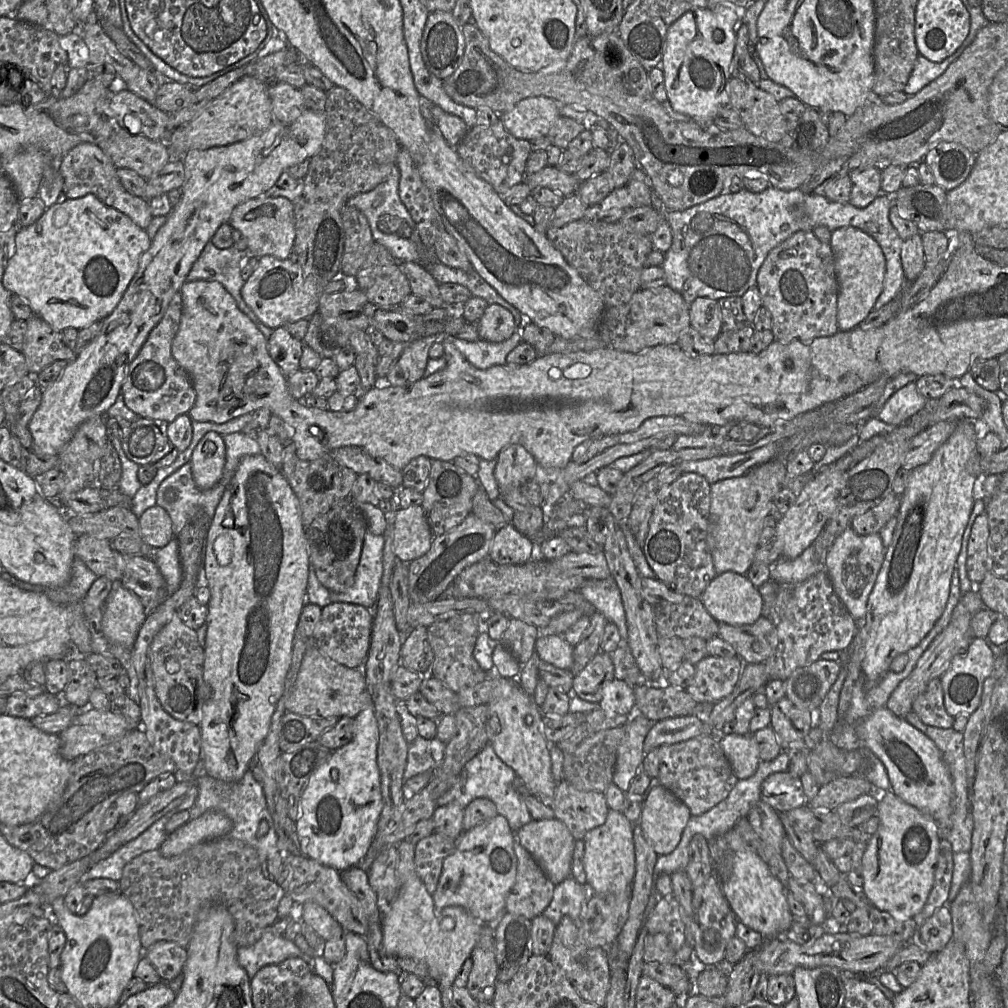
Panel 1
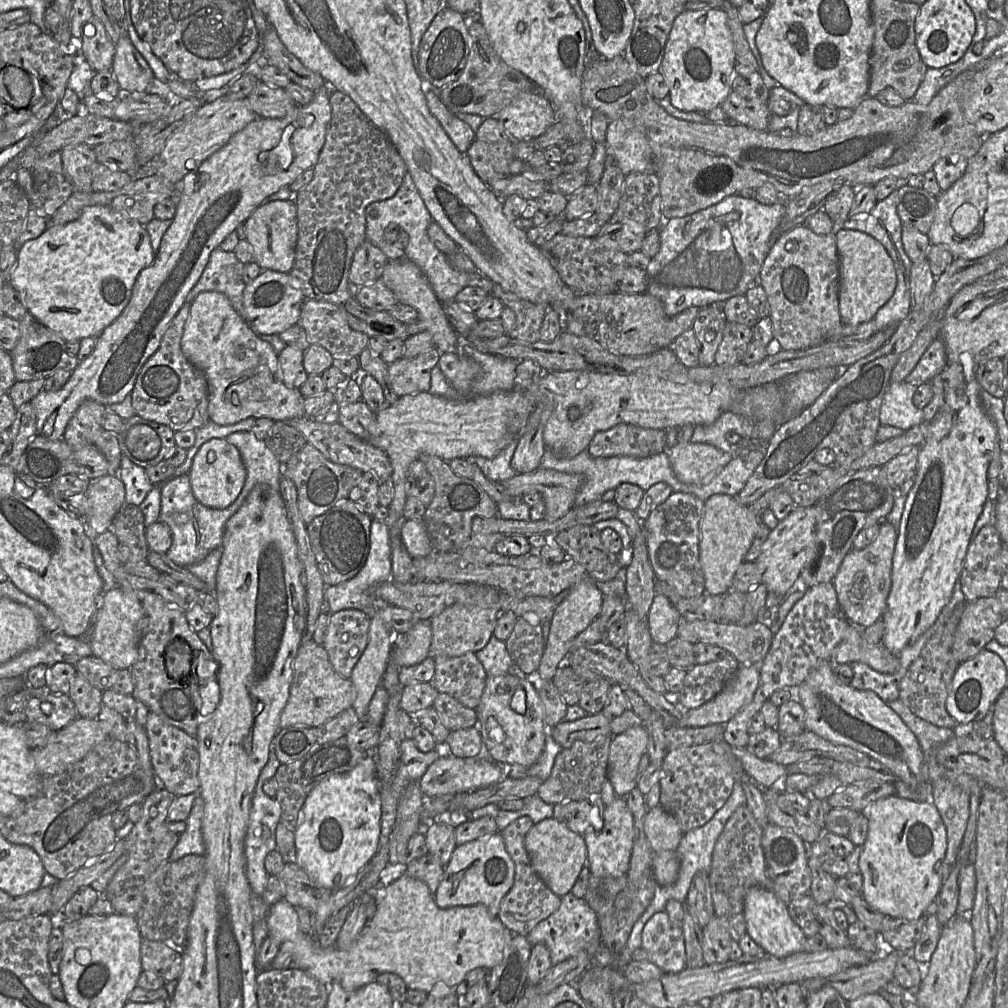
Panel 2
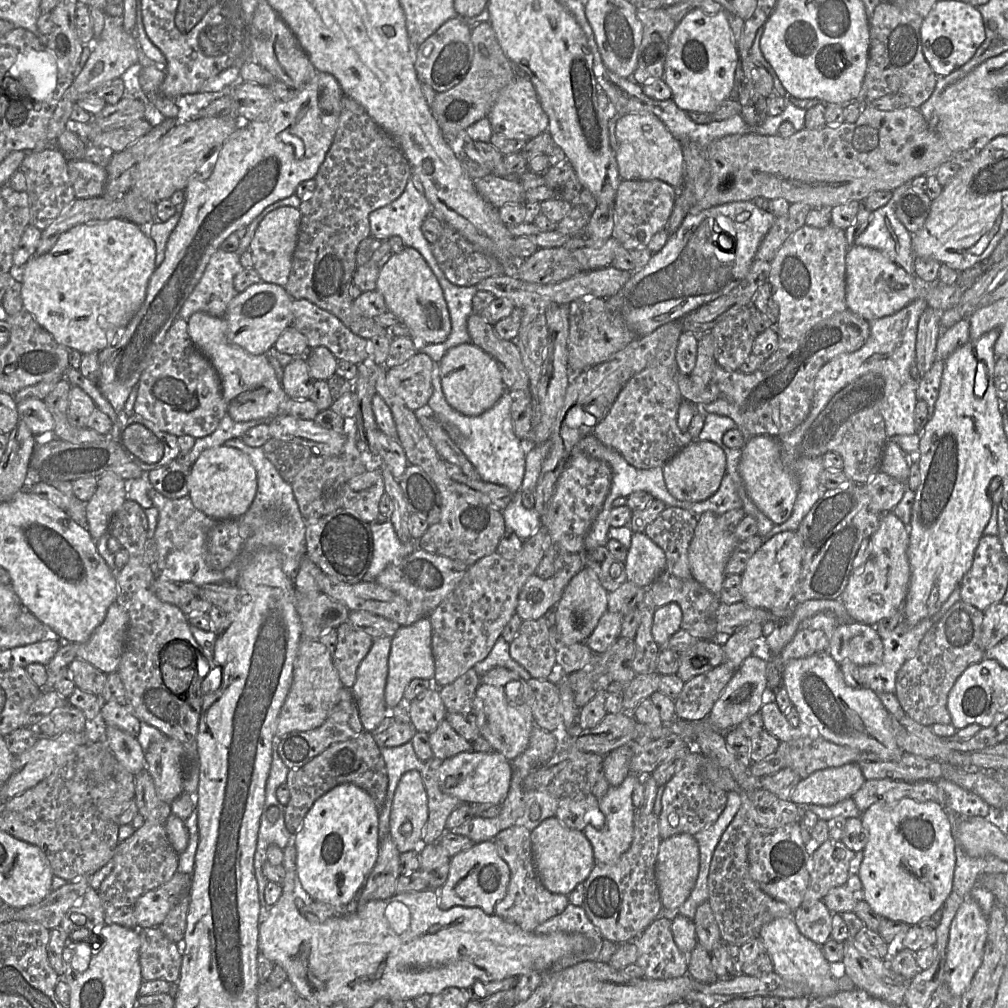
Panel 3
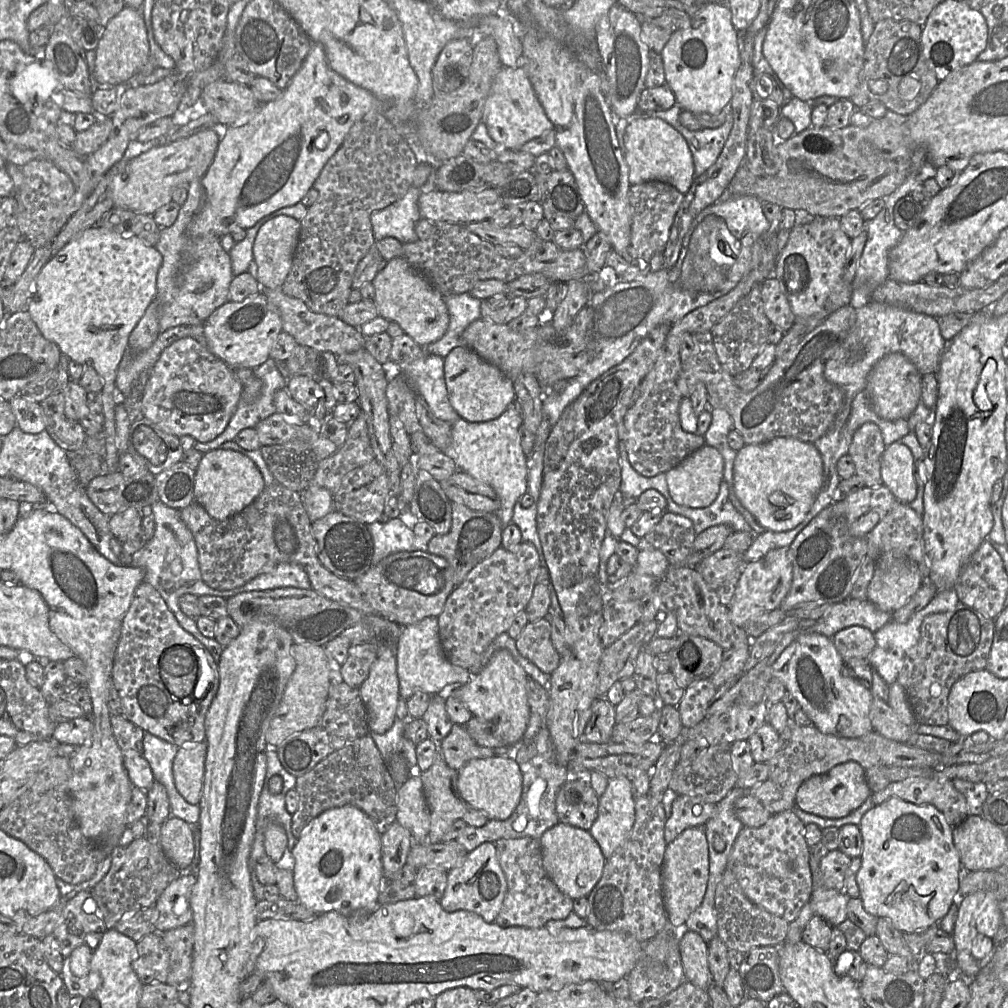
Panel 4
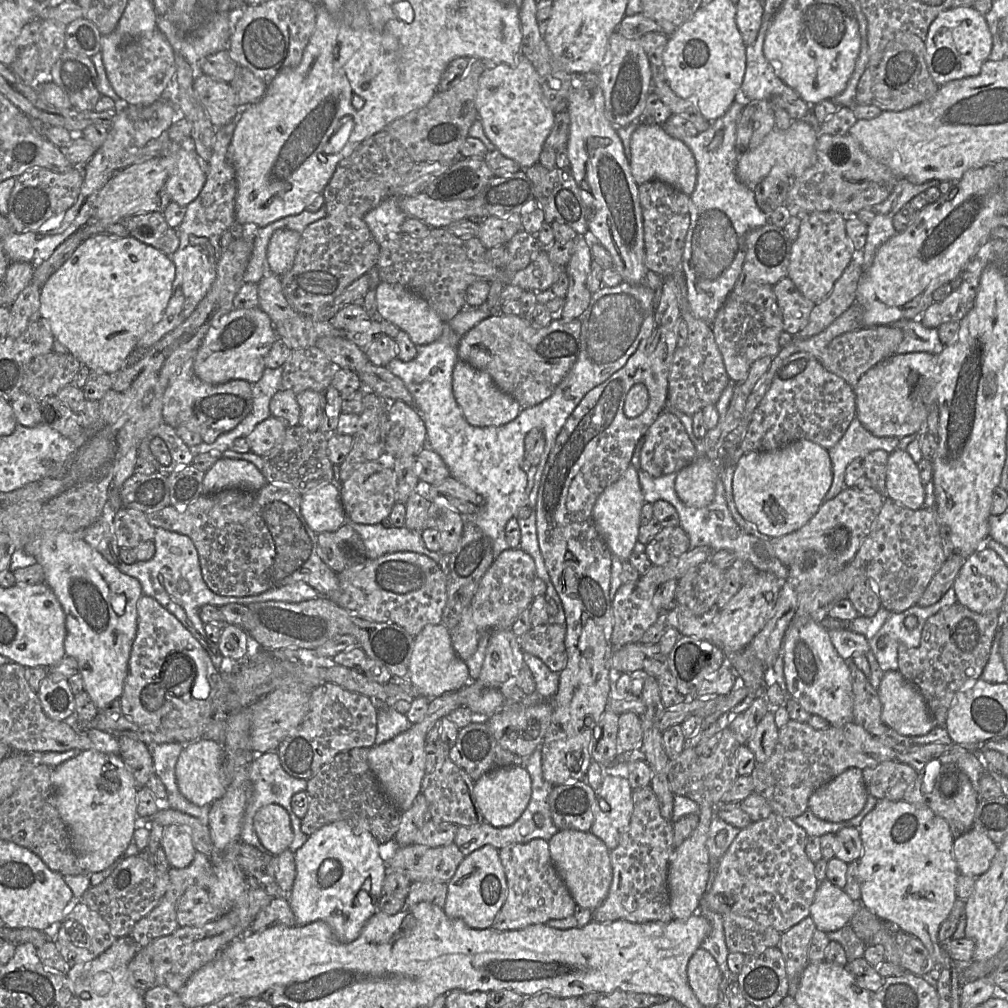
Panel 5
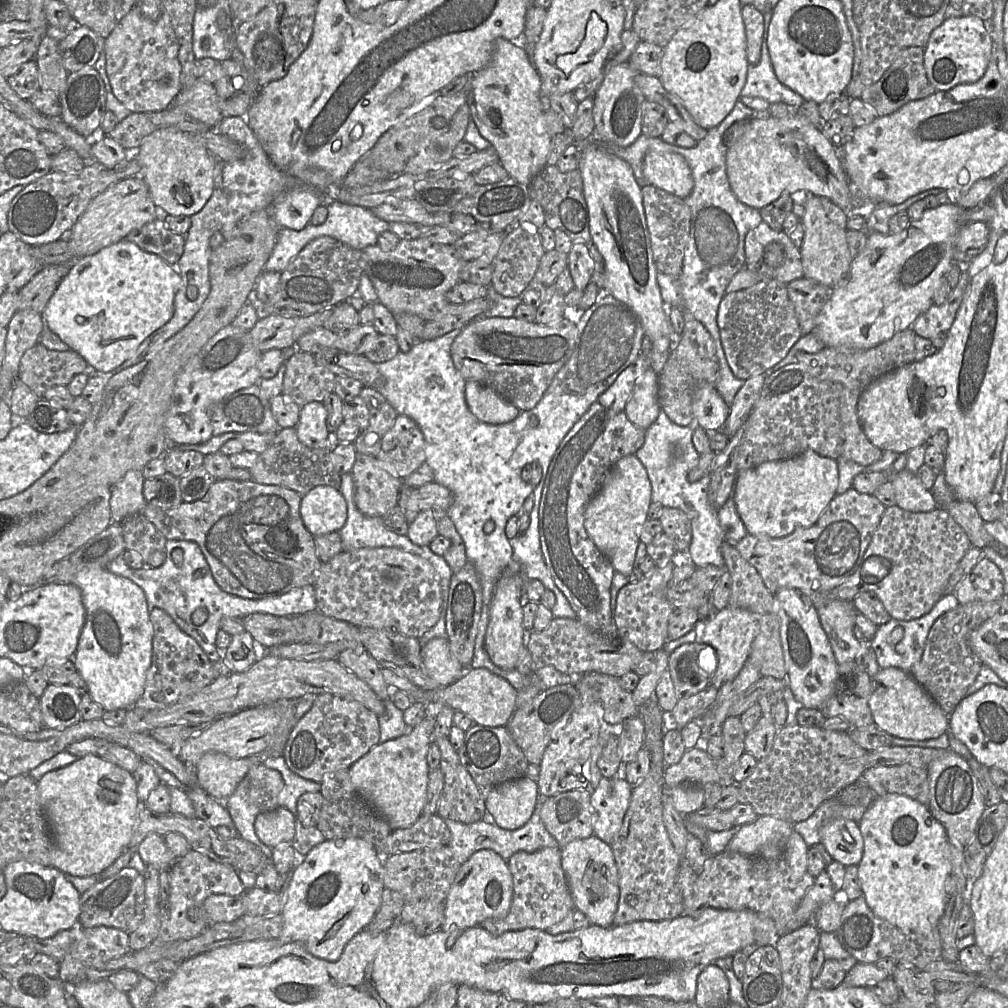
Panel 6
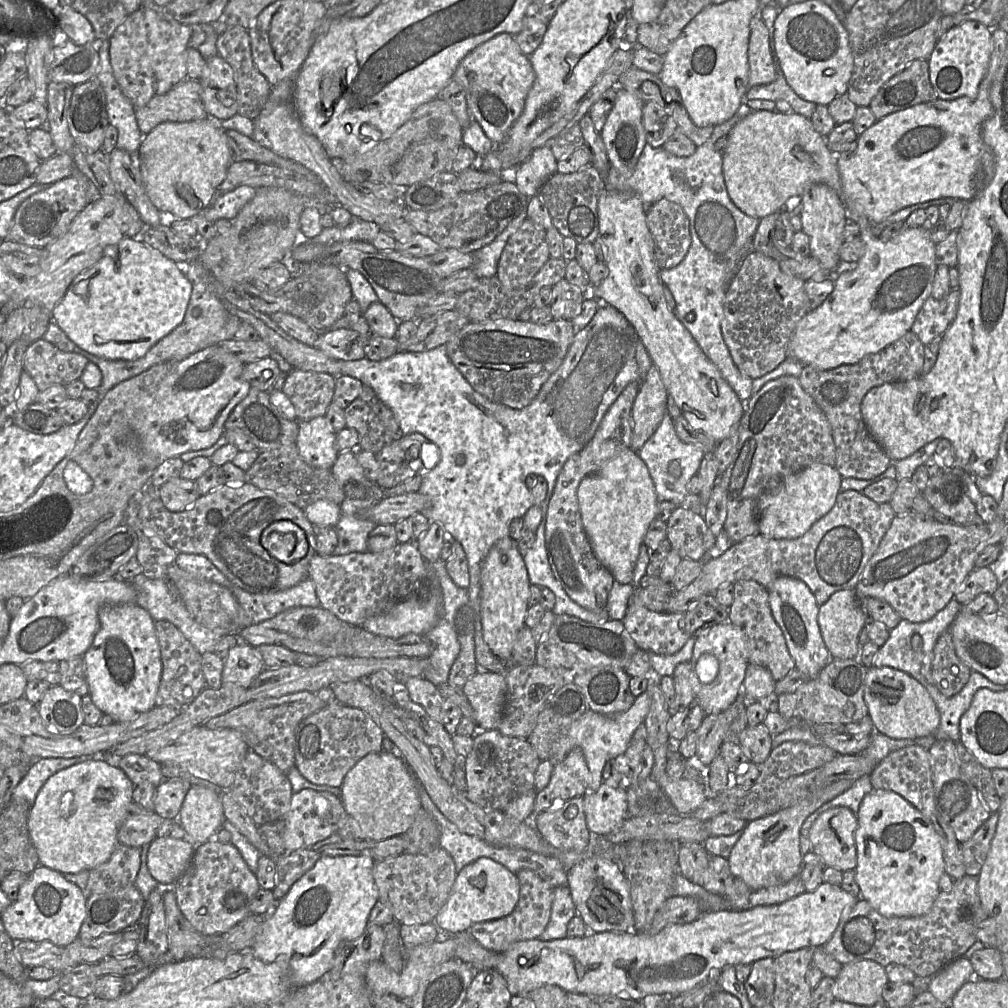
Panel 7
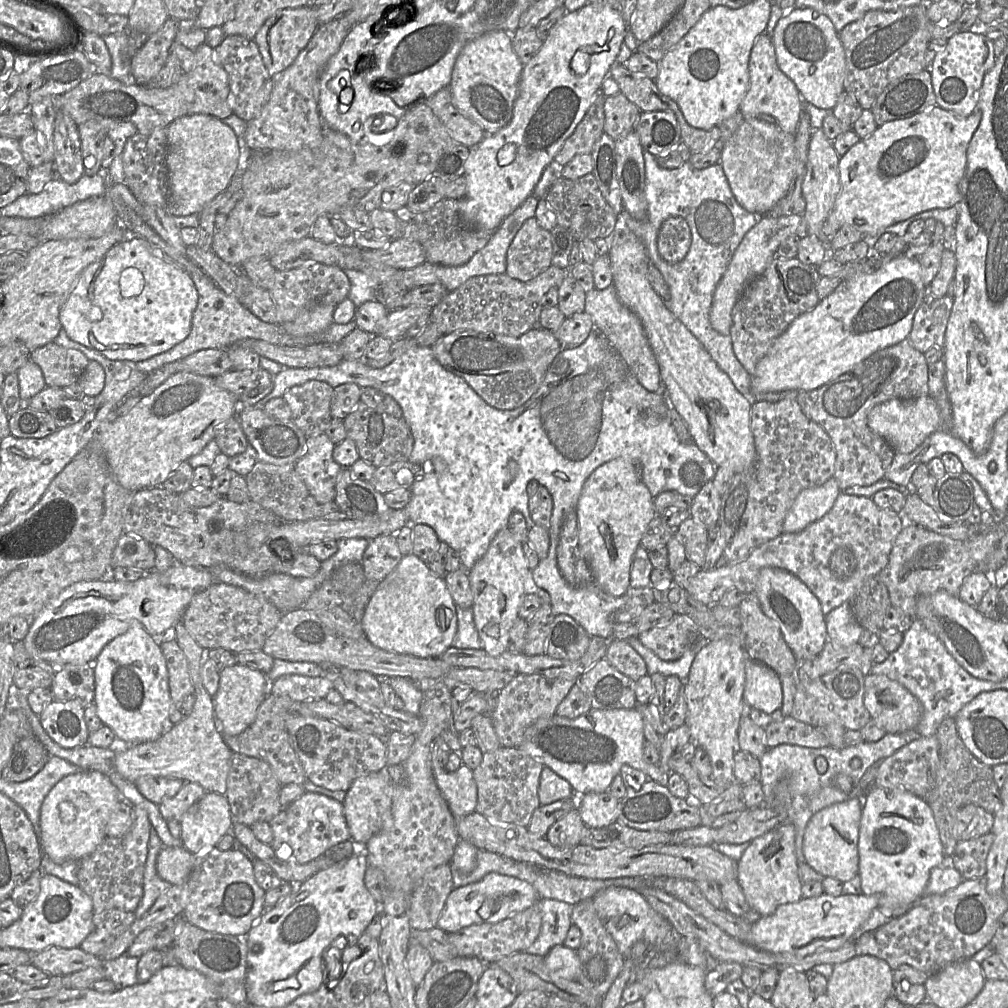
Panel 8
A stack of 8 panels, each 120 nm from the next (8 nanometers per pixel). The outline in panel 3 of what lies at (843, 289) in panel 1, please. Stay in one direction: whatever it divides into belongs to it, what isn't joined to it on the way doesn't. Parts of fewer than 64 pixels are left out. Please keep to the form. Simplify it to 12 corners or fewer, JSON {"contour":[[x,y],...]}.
{"contour":[[852,245],[846,306],[867,321],[924,299],[956,306],[958,284],[927,283],[885,253]]}

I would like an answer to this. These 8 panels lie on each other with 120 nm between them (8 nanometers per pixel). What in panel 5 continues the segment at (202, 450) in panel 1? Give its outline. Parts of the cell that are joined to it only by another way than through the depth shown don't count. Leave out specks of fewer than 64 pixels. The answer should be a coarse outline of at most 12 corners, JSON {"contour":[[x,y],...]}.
{"contour":[[221,457],[205,472],[204,494],[267,484],[246,460]]}

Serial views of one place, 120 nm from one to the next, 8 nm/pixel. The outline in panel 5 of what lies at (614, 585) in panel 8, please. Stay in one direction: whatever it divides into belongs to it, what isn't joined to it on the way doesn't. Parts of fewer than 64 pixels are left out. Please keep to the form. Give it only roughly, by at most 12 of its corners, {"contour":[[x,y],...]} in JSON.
{"contour":[[630,464],[592,509],[611,553],[627,561],[644,496]]}

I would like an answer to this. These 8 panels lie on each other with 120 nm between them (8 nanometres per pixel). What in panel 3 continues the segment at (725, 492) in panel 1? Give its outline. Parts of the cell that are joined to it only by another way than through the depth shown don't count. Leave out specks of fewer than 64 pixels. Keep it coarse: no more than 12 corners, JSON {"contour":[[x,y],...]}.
{"contour":[[706,511],[688,548],[695,580],[719,595],[739,542]]}

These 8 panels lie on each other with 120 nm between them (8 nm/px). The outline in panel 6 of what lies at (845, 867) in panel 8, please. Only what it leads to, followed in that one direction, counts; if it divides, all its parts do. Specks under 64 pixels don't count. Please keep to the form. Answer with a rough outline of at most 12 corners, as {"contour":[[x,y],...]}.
{"contour":[[844,818],[822,824],[819,835],[834,861],[859,864],[858,823]]}

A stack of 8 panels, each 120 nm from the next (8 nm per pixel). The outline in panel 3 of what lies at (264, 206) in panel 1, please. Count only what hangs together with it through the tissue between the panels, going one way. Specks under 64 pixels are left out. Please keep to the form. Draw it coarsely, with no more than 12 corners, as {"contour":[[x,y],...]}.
{"contour":[[282,206],[259,223],[250,242],[261,280],[285,287],[301,224]]}

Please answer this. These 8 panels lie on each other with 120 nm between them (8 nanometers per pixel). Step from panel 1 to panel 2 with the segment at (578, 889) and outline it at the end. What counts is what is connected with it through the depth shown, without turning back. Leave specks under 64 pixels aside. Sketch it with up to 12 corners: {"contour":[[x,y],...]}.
{"contour":[[571,892],[526,938],[552,966],[601,939],[596,913]]}

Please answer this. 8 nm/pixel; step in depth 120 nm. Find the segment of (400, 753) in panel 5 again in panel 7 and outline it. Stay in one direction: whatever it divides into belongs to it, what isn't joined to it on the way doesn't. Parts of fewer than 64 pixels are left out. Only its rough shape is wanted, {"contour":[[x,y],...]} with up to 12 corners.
{"contour":[[367,754],[340,798],[354,837],[405,833],[422,809],[401,757]]}

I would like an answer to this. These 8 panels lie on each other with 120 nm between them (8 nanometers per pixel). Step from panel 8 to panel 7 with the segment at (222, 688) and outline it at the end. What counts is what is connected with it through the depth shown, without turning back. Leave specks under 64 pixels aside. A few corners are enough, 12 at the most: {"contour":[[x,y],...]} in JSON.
{"contour":[[239,638],[224,660],[222,684],[249,688],[264,668]]}

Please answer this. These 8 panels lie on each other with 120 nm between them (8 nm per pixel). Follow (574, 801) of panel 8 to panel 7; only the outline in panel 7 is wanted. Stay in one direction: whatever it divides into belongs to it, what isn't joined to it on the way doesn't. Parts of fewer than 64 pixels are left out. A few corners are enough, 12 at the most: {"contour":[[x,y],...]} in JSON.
{"contour":[[581,749],[553,764],[527,819],[587,793],[590,772]]}

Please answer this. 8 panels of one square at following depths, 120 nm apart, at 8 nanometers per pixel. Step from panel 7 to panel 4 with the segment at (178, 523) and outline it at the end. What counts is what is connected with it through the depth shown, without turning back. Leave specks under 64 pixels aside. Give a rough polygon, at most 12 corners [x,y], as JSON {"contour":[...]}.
{"contour":[[274,483],[224,521],[180,510],[201,577],[232,590],[280,563],[378,615],[320,562],[301,495]]}

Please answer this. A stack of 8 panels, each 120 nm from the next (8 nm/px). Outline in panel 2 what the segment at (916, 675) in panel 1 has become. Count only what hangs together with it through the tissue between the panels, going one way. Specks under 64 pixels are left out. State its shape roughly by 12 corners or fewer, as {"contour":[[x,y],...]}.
{"contour":[[995,596],[966,602],[954,635],[962,663],[994,639],[1004,619]]}

